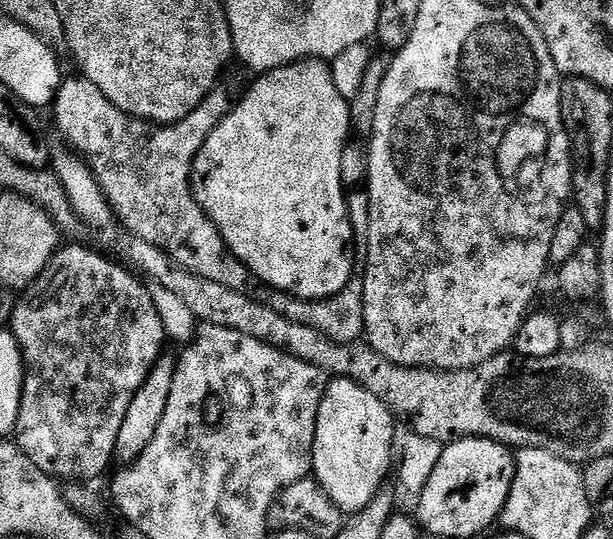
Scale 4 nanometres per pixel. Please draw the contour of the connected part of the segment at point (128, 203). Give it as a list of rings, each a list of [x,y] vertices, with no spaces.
[[[76,77],[77,79],[66,78],[62,82],[61,87],[57,91],[57,97],[51,104],[51,112],[57,118],[57,131],[65,138],[64,146],[68,150],[76,153],[80,158],[84,159],[85,164],[91,169],[91,173],[95,177],[95,181],[99,185],[99,189],[105,195],[105,200],[109,202],[109,207],[112,209],[116,222],[122,223],[126,227],[128,234],[135,239],[142,239],[147,241],[147,245],[155,245],[158,247],[164,255],[169,256],[173,262],[178,263],[184,271],[190,271],[192,275],[198,275],[203,277],[207,281],[215,281],[219,285],[227,285],[227,289],[232,291],[245,291],[247,285],[245,285],[245,278],[247,278],[247,272],[245,265],[234,257],[230,244],[221,236],[221,231],[216,222],[210,219],[209,215],[200,205],[197,203],[197,197],[195,194],[195,188],[193,185],[193,163],[199,157],[199,153],[203,149],[203,145],[207,141],[207,137],[211,137],[213,130],[217,128],[225,119],[230,115],[235,106],[235,95],[233,99],[233,91],[229,87],[224,85],[218,85],[213,88],[211,94],[202,101],[197,108],[187,116],[183,121],[178,123],[171,123],[168,125],[158,125],[148,122],[144,119],[135,119],[127,111],[120,111],[111,101],[107,101],[107,97],[103,97],[103,92],[87,78]]]

